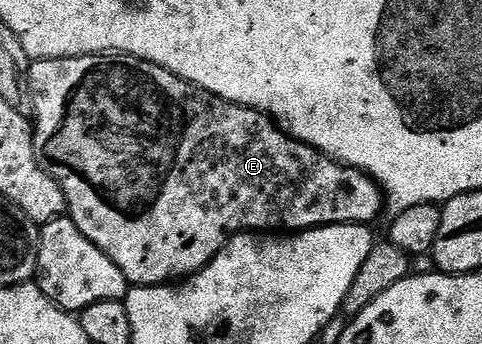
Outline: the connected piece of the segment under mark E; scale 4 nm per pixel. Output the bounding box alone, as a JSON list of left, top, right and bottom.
[28,53,385,287]

